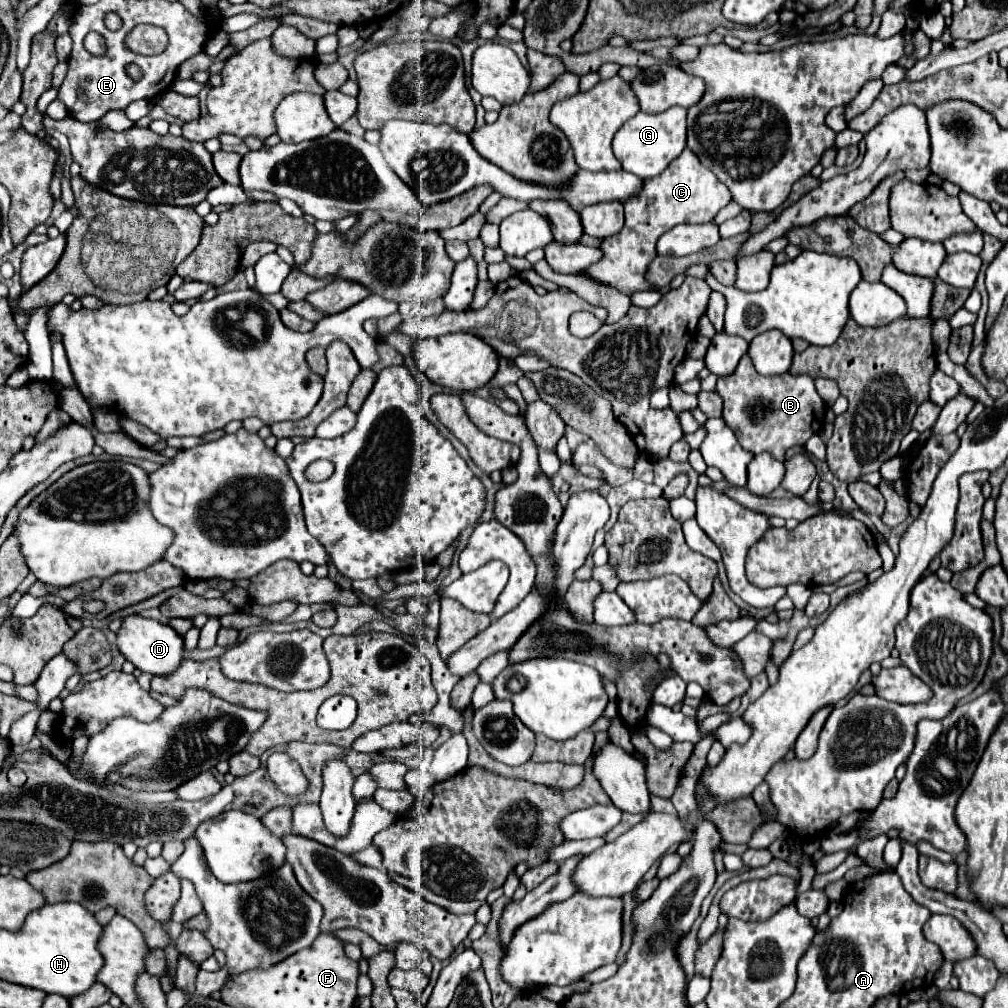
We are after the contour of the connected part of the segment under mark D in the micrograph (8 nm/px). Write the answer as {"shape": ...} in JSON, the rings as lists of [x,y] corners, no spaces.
{"shape":[[[132,615],[124,619],[122,629],[118,631],[118,649],[140,671],[152,675],[172,675],[172,671],[176,671],[176,665],[184,661],[184,639],[172,627],[140,615]]]}

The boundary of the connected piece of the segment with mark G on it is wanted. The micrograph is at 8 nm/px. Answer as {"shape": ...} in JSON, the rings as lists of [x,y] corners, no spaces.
{"shape":[[[670,107],[668,111],[656,115],[640,111],[636,117],[628,119],[614,135],[612,149],[624,171],[634,173],[640,179],[660,175],[670,165],[670,161],[686,149],[686,109]]]}

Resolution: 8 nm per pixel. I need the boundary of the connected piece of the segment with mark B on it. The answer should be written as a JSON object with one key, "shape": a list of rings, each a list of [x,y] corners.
{"shape":[[[748,355],[740,359],[732,375],[718,379],[716,393],[724,401],[722,419],[734,431],[740,445],[754,455],[768,451],[778,461],[784,461],[786,449],[794,445],[804,445],[814,433],[820,431],[824,423],[826,405],[820,399],[812,377],[794,377],[790,373],[764,377],[754,369]]]}

